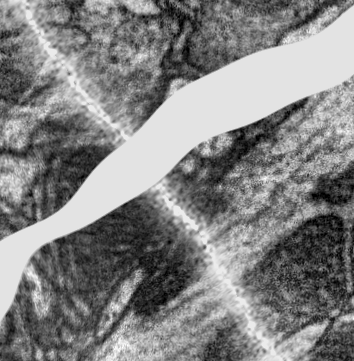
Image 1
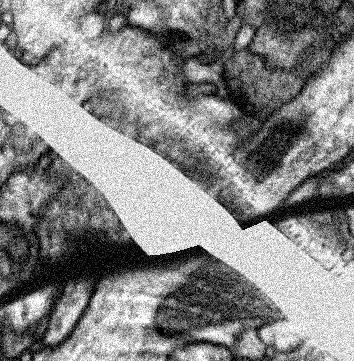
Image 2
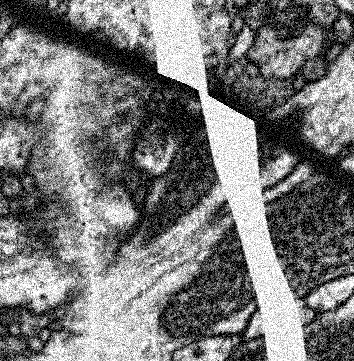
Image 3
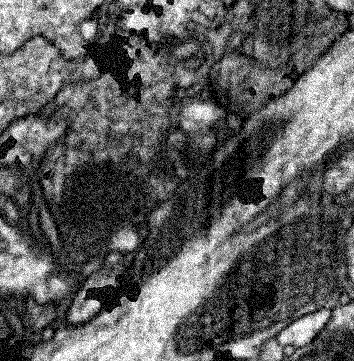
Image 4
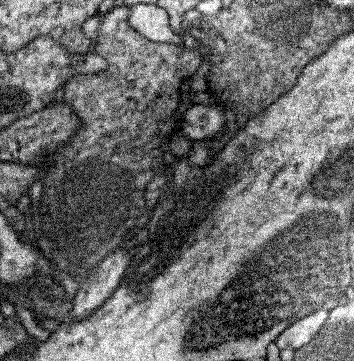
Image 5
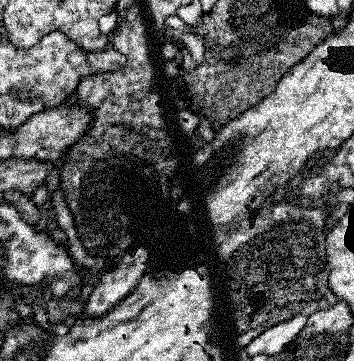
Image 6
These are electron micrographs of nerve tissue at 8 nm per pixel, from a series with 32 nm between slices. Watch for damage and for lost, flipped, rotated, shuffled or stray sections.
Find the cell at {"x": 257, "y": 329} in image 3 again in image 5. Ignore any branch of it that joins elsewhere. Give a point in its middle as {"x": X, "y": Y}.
{"x": 274, "y": 355}

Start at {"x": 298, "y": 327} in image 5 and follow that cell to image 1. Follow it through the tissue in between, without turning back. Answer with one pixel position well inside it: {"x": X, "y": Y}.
{"x": 302, "y": 342}

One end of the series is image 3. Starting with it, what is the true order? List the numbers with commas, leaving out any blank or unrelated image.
3, 2, 4, 6, 5, 1

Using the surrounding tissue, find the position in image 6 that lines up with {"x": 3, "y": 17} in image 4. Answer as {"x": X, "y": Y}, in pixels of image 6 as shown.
{"x": 17, "y": 13}

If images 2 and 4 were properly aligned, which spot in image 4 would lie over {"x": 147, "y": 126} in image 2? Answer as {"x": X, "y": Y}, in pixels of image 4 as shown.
{"x": 116, "y": 121}

